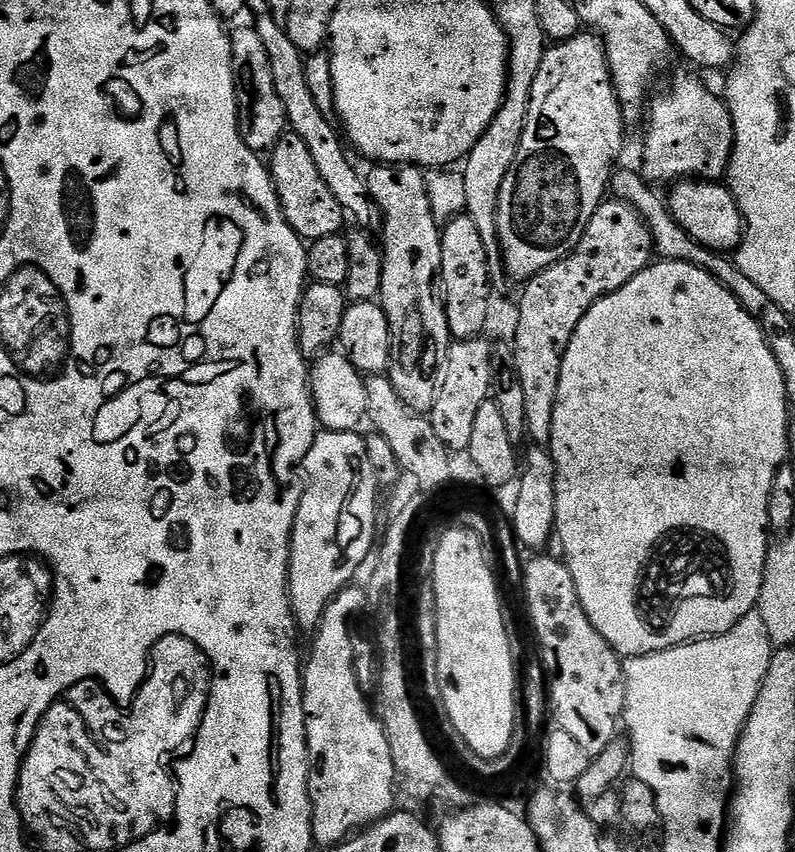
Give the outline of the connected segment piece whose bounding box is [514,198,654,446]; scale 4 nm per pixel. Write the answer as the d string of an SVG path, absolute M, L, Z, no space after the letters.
M605 199L600 209L590 218L578 246L568 256L563 256L554 266L542 270L534 279L523 285L524 293L520 296L520 313L516 316L516 340L514 347L518 358L518 378L522 378L522 391L526 401L526 436L533 445L548 446L552 443L554 430L554 402L558 398L558 378L562 378L562 358L578 322L603 296L616 292L630 278L634 278L643 268L654 260L654 245L648 229L648 221L638 215L634 206L624 200Z

